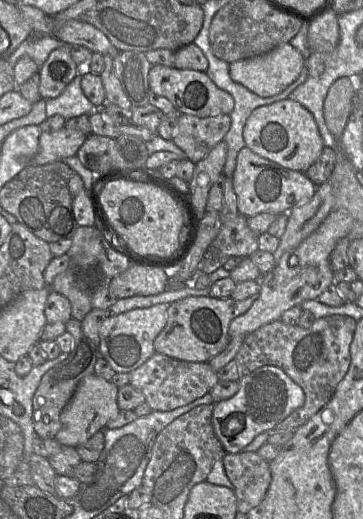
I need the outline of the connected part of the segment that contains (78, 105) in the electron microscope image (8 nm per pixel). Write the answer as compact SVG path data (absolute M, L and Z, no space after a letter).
M80 73L65 87L56 98L46 99L46 115L60 115L70 119L81 115L90 115L95 106L83 94L80 85Z

